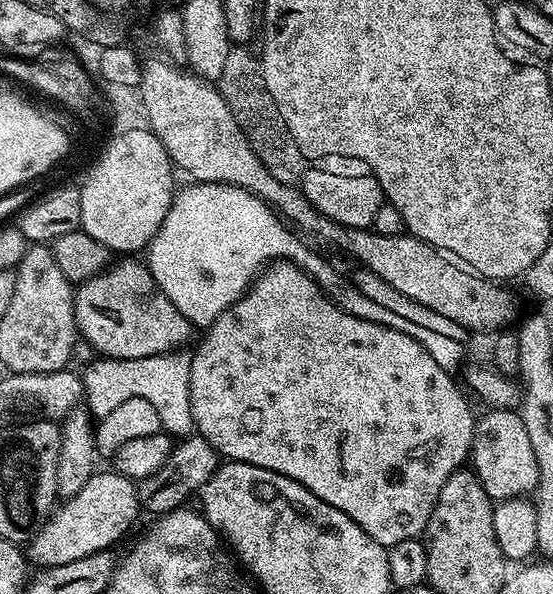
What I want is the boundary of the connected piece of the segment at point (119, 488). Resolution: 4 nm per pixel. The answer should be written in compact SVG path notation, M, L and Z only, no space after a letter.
M114 470L107 471L97 471L76 496L53 511L44 527L32 537L26 548L26 556L33 565L40 564L36 566L41 569L66 566L66 562L107 552L113 547L111 544L118 543L131 530L136 515L142 512L136 493L137 485Z

